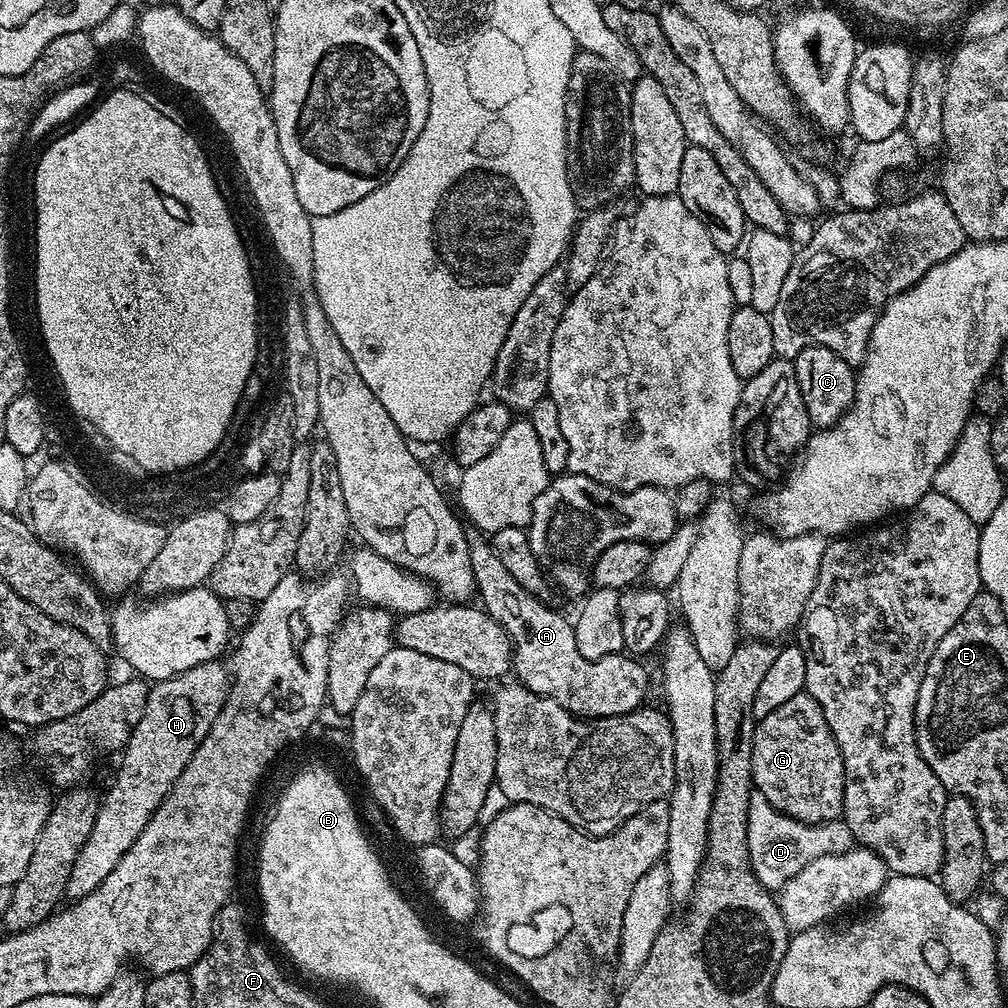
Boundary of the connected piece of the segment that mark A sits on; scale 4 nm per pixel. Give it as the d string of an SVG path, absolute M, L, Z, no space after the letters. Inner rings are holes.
M479 531L468 532L468 548L479 603L484 611L490 614L490 618L494 618L494 622L503 626L506 634L512 639L512 666L515 679L519 683L529 688L534 694L554 698L558 706L562 706L572 715L590 720L621 716L645 703L644 695L648 692L648 674L640 665L643 663L639 659L628 654L607 656L597 660L582 658L582 650L578 650L576 641L576 629L569 617L567 620L562 613L547 608L541 597L530 594L525 588L518 586L517 580L510 575L510 570L506 570L506 566L502 566L502 561L498 559L498 554L494 554L491 543Z

